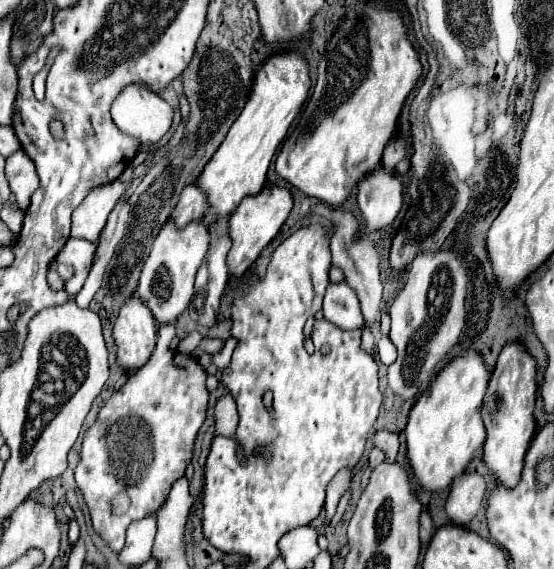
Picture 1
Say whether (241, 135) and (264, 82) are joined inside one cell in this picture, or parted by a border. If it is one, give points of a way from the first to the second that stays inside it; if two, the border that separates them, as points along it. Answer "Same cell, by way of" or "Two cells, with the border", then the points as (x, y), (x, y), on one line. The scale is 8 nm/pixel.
Same cell, by way of (263, 109)

